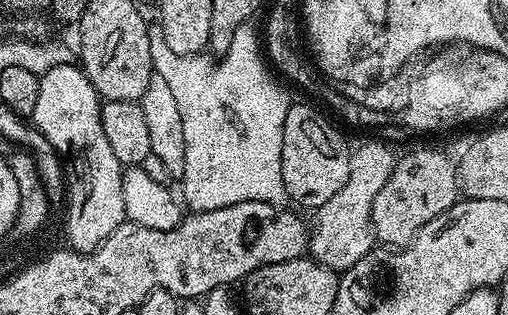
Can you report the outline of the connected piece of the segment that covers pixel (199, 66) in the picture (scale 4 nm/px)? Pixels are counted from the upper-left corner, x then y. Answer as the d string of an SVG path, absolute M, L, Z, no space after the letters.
M247 24L234 31L234 39L217 65L204 53L174 55L166 47L160 28L148 30L153 70L170 87L178 103L178 115L182 115L182 135L186 139L182 201L197 213L247 201L280 203L286 197L282 183L282 131L290 98L274 76L262 52L261 38L252 28Z

